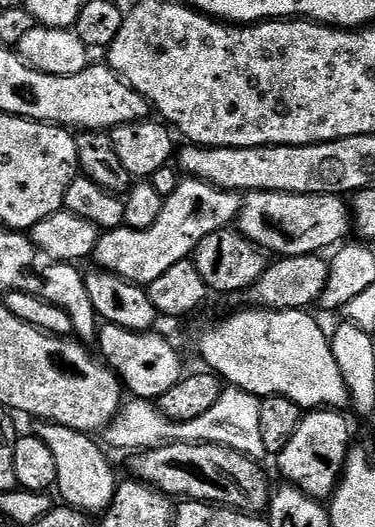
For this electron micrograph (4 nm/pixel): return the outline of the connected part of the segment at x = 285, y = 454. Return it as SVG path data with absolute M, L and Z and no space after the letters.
M319 408L308 413L297 428L293 440L277 455L279 470L290 485L296 486L310 498L330 499L339 485L343 474L343 465L347 462L347 453L353 445L351 426L343 412L331 408Z

